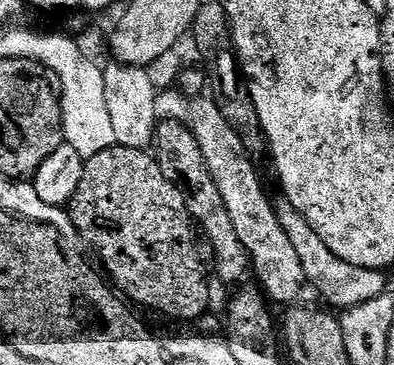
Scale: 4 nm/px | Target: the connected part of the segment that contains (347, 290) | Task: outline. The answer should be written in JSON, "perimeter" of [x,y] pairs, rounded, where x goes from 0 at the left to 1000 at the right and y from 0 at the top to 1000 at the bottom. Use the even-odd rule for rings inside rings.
{"perimeter":[[[723,540],[708,542],[698,553],[698,575],[711,619],[736,649],[736,660],[764,710],[764,751],[799,786],[817,819],[822,814],[838,833],[863,841],[860,847],[881,847],[939,827],[957,814],[949,803],[949,753],[942,737],[914,734],[840,693],[774,603],[769,586],[751,575]]]}

